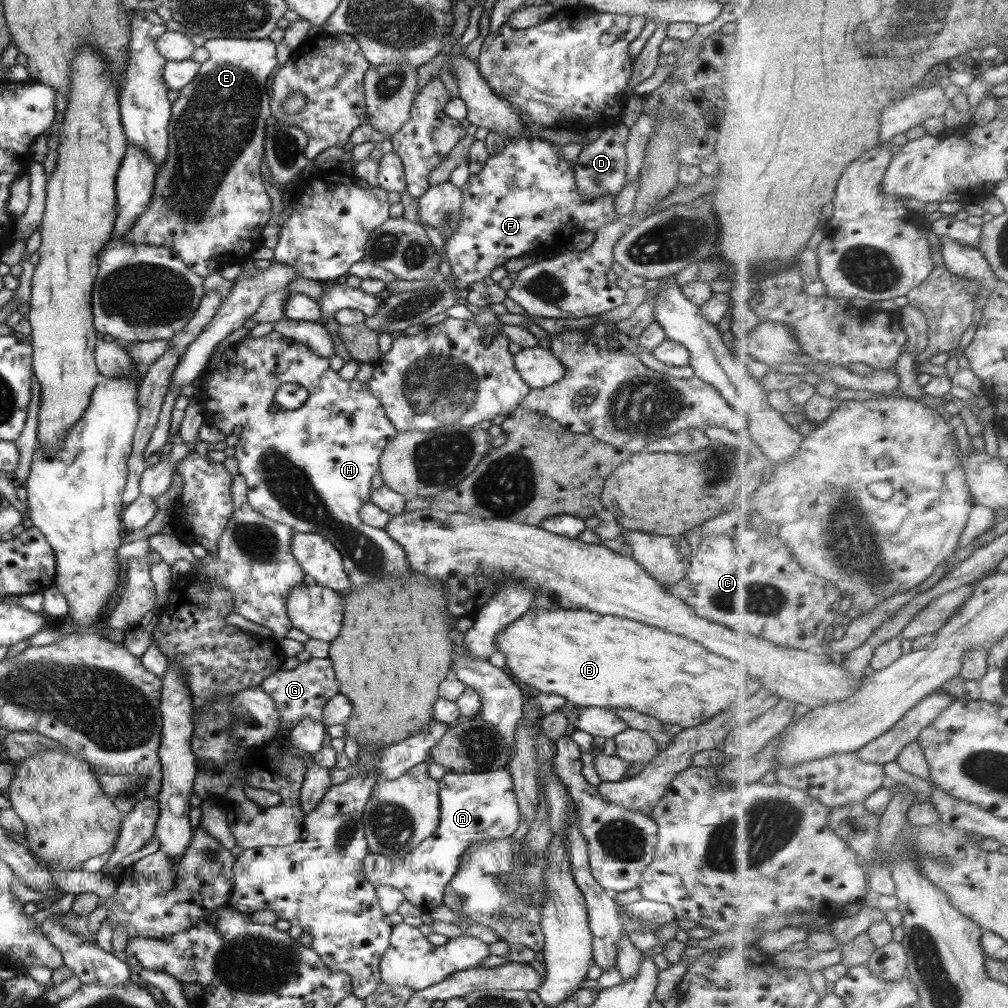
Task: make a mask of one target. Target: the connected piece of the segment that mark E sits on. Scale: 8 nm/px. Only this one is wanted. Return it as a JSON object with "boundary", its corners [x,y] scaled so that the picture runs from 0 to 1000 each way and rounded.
{"boundary":[[[209,38],[206,39],[201,47],[207,52],[208,57],[204,59],[204,62],[200,63],[200,64],[197,66],[196,74],[194,75],[194,78],[189,83],[187,83],[186,85],[183,85],[179,89],[179,95],[177,95],[177,99],[170,102],[170,119],[169,122],[167,122],[167,150],[165,153],[165,158],[163,158],[163,164],[159,166],[159,168],[156,169],[156,175],[153,180],[153,191],[151,191],[151,197],[149,198],[148,204],[145,206],[144,210],[141,210],[133,219],[133,223],[129,225],[129,228],[125,229],[123,233],[119,233],[119,236],[115,236],[118,238],[121,238],[121,240],[131,240],[131,242],[147,242],[148,244],[163,244],[163,246],[169,246],[171,250],[175,250],[179,256],[181,256],[181,260],[184,260],[184,262],[187,262],[196,274],[200,274],[200,276],[204,276],[206,272],[210,272],[210,270],[216,270],[220,264],[227,263],[227,262],[237,262],[241,263],[246,258],[249,257],[249,252],[254,248],[255,246],[258,246],[261,244],[260,236],[260,229],[262,228],[262,225],[269,214],[269,198],[266,190],[264,189],[264,187],[261,183],[262,176],[260,175],[258,171],[258,163],[261,159],[263,159],[263,140],[264,140],[264,120],[269,115],[269,108],[267,107],[267,94],[264,88],[264,81],[266,81],[266,76],[268,75],[269,71],[272,71],[272,67],[276,66],[276,60],[274,59],[274,48],[276,44],[272,43],[270,40],[266,39],[244,39],[244,38]]]}

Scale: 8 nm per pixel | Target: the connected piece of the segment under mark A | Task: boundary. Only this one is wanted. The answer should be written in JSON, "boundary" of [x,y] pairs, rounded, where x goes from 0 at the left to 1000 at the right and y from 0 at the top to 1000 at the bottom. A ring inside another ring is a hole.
{"boundary":[[[504,762],[484,766],[454,767],[443,765],[435,774],[437,810],[433,824],[410,844],[395,851],[365,846],[360,853],[360,866],[365,877],[385,878],[399,884],[402,892],[426,906],[439,895],[442,878],[456,859],[456,849],[478,833],[507,830],[514,821],[516,802]]]}

